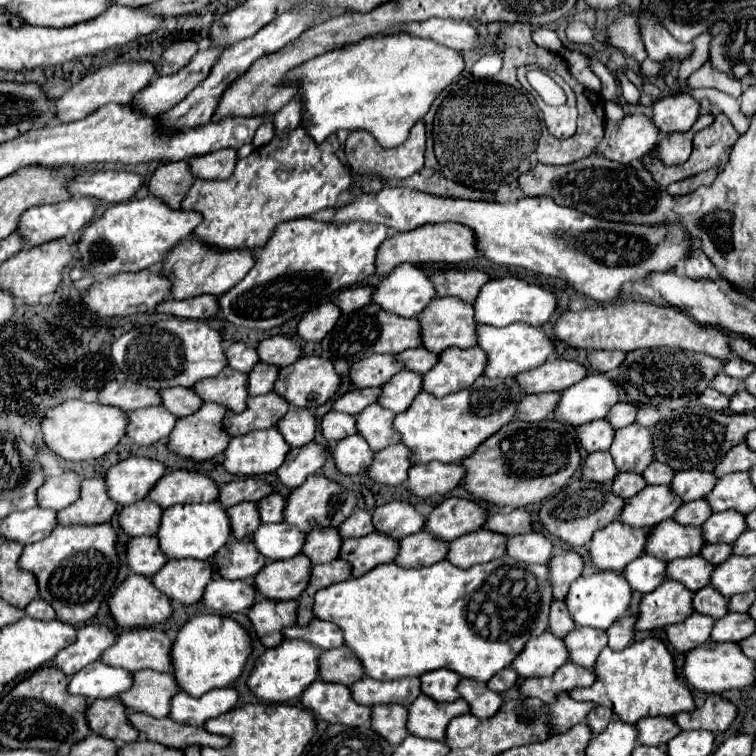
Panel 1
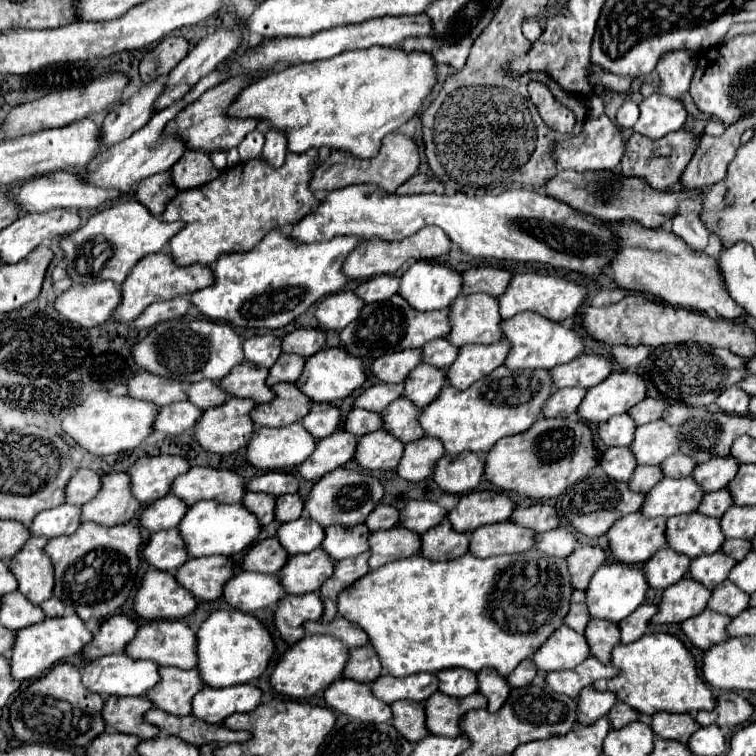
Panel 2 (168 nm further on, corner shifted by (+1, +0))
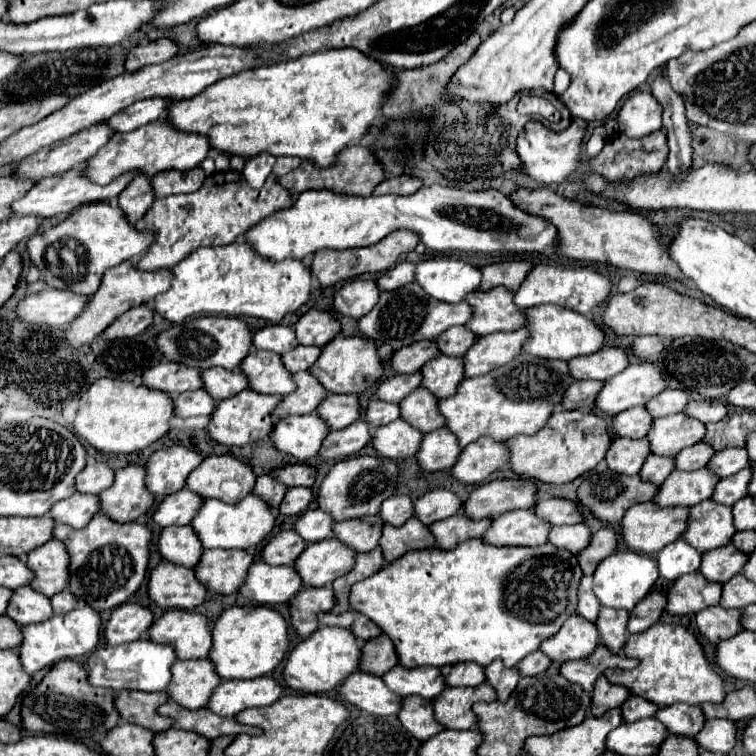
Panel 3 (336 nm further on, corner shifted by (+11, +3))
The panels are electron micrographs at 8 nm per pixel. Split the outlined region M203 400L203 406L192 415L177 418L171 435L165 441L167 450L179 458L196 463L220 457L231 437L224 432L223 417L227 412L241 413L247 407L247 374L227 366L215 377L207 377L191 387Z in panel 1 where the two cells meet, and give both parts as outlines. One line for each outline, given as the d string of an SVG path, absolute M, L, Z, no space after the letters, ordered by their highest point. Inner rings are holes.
M227 366L215 377L207 377L191 387L203 403L216 403L227 408L227 412L241 413L247 407L247 374L234 371Z
M203 403L203 406L192 415L177 418L171 435L165 441L167 450L179 458L196 463L206 461L214 457L220 457L226 449L231 437L224 432L223 417L227 414L227 408L216 403Z

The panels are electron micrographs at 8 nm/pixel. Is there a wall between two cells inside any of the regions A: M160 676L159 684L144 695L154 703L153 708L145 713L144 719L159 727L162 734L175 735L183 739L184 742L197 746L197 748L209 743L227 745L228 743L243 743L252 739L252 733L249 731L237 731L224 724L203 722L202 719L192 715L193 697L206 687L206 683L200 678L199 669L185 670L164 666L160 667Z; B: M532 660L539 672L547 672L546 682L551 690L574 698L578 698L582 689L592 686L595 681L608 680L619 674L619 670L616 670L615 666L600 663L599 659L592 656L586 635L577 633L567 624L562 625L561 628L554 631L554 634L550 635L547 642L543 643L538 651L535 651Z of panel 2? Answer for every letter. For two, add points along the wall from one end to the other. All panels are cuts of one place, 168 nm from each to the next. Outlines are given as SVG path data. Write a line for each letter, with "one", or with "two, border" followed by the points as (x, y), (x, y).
A: two, border (154, 706), (158, 706), (171, 714), (191, 714)
B: two, border (591, 656), (588, 656), (573, 668), (554, 670), (547, 673)

